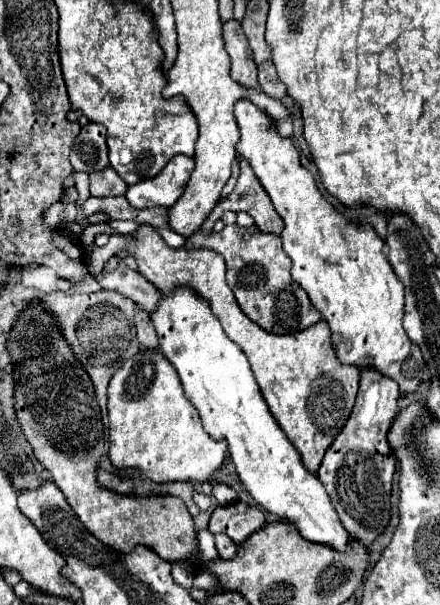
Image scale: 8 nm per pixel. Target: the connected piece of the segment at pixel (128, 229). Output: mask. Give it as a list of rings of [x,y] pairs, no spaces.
[[[106,221],[112,229],[120,231],[121,234],[134,233],[138,227],[138,223],[132,223],[132,221]]]

